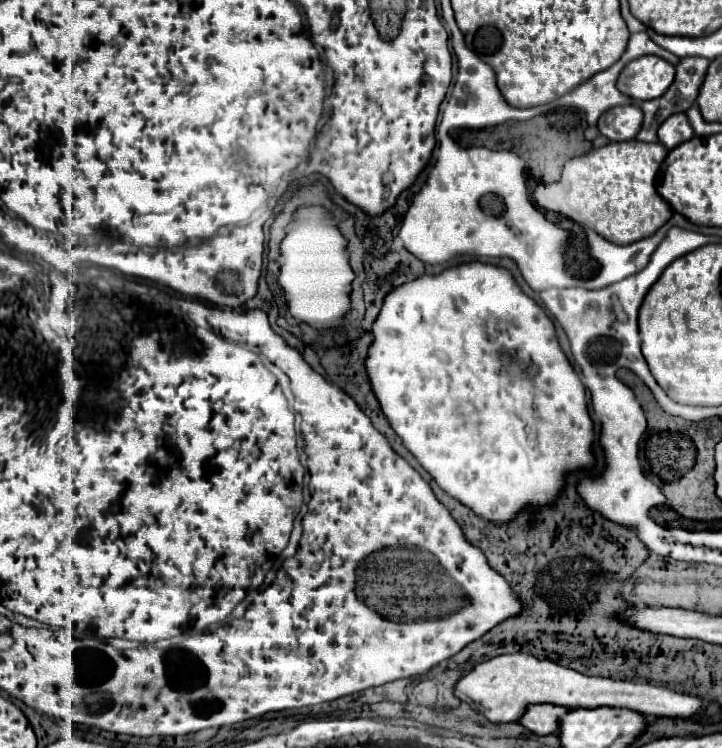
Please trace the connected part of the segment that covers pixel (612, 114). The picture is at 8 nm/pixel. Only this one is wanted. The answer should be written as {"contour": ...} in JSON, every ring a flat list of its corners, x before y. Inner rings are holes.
{"contour":[[621,105,605,111,597,127,609,141,629,141,637,137,641,123,643,111,637,105]]}

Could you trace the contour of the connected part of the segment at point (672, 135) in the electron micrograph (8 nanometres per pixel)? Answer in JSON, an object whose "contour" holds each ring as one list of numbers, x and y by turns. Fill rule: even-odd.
{"contour":[[675,113,659,127,657,135,661,145,665,145,667,149,675,149,677,145,693,137,693,127,689,125,689,119,685,113]]}

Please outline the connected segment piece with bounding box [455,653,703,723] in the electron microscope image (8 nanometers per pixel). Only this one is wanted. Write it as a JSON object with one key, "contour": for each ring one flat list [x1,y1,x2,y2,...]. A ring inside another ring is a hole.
{"contour":[[509,653,487,659,475,665,465,677,455,685,455,697,471,705,491,723,511,723,519,721,529,705,551,703,569,709,577,707,627,707,653,717,671,719,691,719,703,709,703,699,697,695,687,695,673,691,663,685,649,681,619,681,607,677,587,677,573,669,561,667,547,659,531,657,529,653]]}

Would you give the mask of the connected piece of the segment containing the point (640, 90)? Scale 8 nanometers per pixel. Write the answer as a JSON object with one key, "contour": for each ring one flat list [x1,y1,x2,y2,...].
{"contour":[[643,55,623,67,617,89,631,99,649,101,661,97,673,83,675,67,657,55]]}

